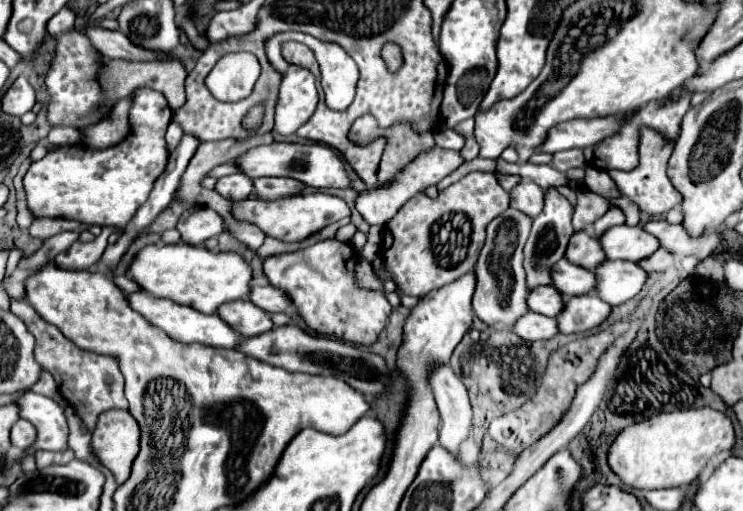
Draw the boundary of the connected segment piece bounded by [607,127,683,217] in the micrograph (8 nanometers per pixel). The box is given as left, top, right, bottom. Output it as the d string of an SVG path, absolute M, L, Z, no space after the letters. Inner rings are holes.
M641 127L641 141L639 141L639 165L631 171L607 171L611 179L615 181L617 189L629 197L633 203L641 207L645 215L659 217L665 215L669 209L679 205L683 201L683 195L673 187L671 179L667 175L667 164L672 153L675 141L663 139L661 133L649 127Z

